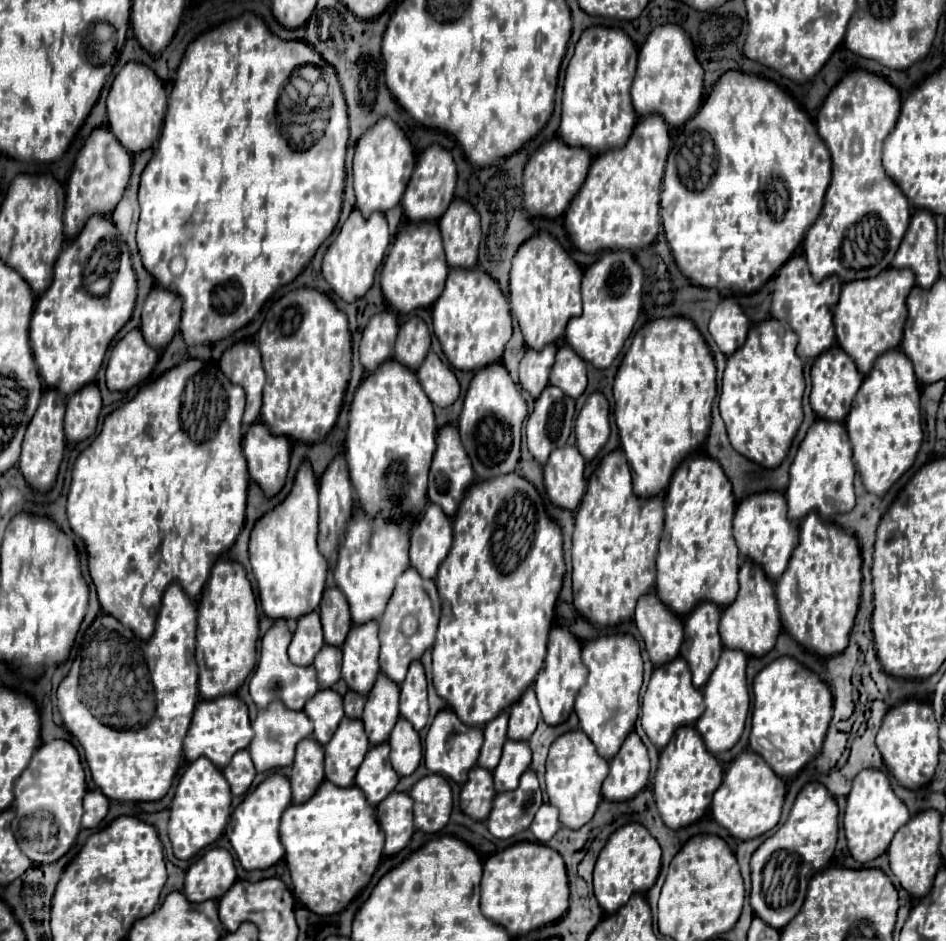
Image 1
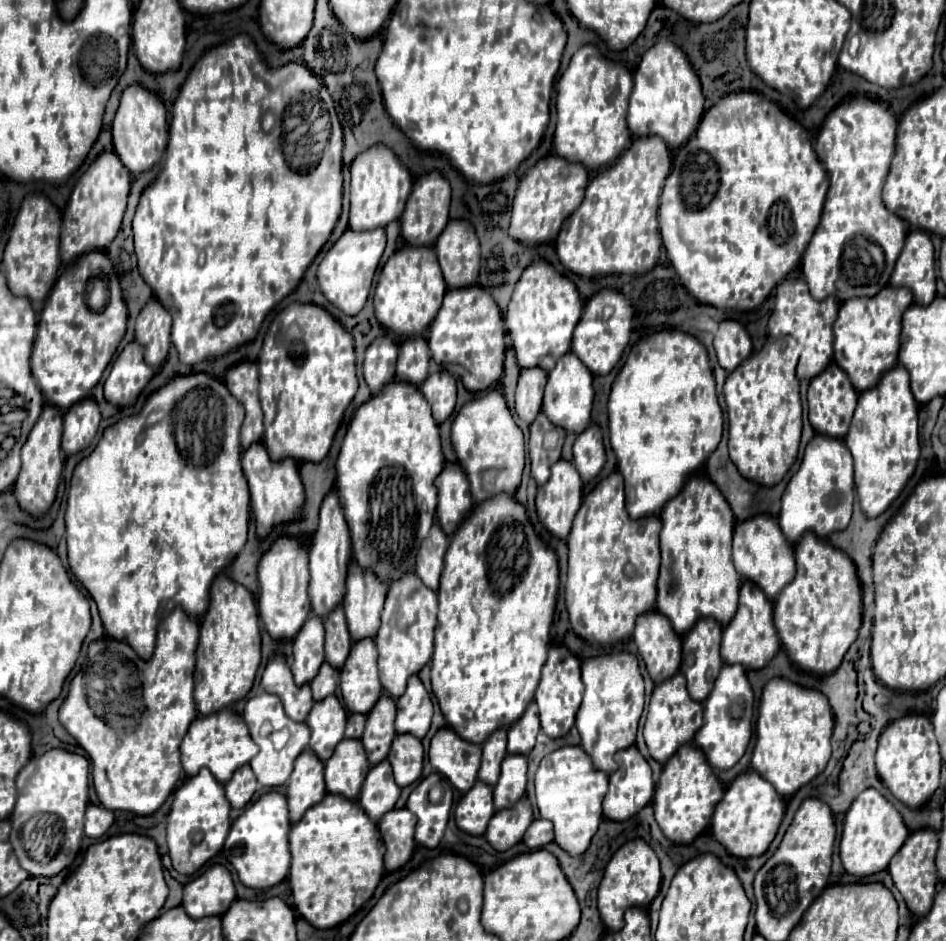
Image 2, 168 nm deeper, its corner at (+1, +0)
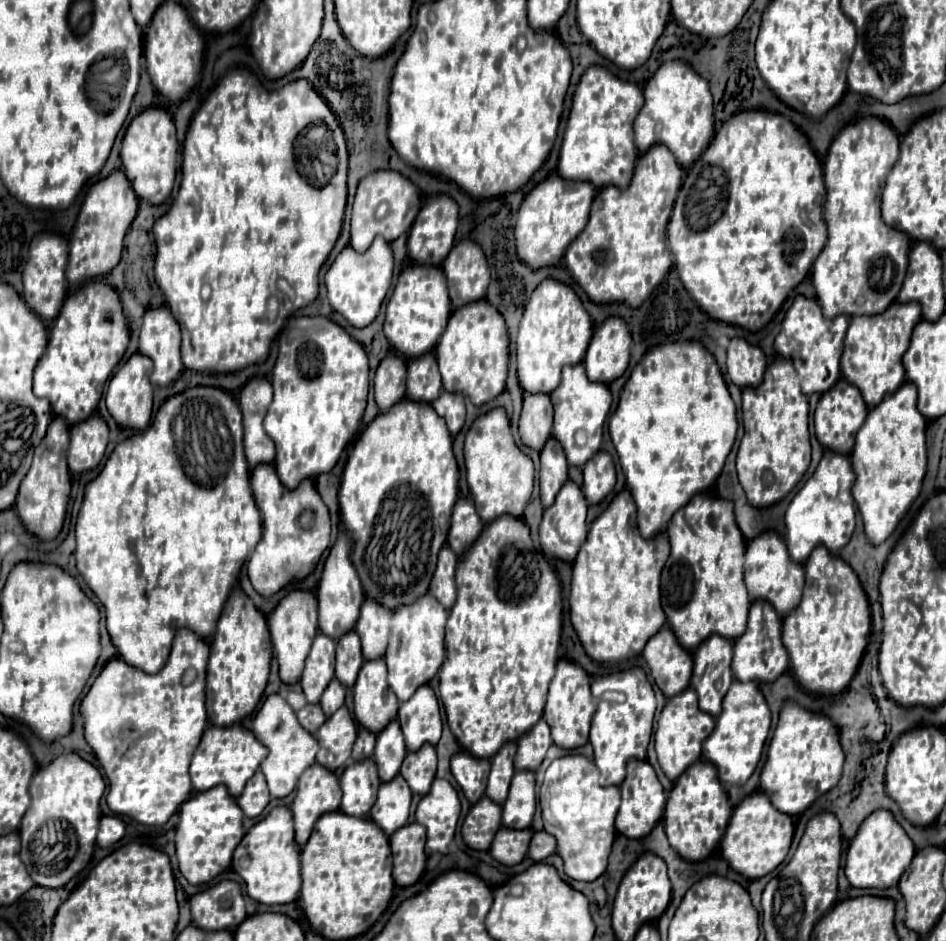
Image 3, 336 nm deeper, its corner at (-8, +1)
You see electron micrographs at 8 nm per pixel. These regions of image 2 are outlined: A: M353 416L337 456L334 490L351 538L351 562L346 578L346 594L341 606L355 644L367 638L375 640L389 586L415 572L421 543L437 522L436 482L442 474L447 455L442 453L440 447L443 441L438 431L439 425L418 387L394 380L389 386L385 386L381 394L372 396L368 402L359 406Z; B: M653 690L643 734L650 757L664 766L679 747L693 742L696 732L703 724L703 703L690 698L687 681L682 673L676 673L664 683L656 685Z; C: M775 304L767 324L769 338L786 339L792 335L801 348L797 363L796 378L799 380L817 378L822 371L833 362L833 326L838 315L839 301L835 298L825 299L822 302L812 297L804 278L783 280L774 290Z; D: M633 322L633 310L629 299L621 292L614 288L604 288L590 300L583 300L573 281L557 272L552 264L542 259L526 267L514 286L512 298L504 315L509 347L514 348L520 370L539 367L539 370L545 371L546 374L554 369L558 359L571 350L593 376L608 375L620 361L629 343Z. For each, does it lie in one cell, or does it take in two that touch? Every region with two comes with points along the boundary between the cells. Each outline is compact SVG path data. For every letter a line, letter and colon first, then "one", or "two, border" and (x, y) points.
A: two, border (351, 562), (353, 561), (361, 569), (369, 570), (388, 586)
B: one
C: one
D: two, border (585, 300), (580, 320), (573, 329), (570, 343), (571, 349)

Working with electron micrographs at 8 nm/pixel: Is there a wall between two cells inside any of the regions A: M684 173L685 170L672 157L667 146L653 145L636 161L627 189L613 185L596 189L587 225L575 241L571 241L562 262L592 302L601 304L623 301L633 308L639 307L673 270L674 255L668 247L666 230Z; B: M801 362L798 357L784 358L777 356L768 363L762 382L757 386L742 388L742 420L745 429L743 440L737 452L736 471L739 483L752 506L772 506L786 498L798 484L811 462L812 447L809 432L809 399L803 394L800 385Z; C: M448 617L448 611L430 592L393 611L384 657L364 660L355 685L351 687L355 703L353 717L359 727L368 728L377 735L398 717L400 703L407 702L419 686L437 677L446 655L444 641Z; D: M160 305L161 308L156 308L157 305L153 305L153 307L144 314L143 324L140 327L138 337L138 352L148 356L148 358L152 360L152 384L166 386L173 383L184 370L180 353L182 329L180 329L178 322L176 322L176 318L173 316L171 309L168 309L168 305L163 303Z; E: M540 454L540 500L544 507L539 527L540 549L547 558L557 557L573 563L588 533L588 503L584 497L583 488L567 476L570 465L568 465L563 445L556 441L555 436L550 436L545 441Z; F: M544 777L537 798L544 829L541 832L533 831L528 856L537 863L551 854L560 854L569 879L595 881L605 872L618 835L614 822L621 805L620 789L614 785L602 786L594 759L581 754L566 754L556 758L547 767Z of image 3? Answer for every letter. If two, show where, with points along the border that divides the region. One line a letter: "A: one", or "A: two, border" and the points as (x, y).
A: one
B: one
C: two, border (384, 657), (387, 671), (387, 687), (399, 703)
D: one
E: two, border (568, 478), (560, 486), (552, 502), (544, 507)
F: two, border (544, 828), (555, 839), (556, 852)

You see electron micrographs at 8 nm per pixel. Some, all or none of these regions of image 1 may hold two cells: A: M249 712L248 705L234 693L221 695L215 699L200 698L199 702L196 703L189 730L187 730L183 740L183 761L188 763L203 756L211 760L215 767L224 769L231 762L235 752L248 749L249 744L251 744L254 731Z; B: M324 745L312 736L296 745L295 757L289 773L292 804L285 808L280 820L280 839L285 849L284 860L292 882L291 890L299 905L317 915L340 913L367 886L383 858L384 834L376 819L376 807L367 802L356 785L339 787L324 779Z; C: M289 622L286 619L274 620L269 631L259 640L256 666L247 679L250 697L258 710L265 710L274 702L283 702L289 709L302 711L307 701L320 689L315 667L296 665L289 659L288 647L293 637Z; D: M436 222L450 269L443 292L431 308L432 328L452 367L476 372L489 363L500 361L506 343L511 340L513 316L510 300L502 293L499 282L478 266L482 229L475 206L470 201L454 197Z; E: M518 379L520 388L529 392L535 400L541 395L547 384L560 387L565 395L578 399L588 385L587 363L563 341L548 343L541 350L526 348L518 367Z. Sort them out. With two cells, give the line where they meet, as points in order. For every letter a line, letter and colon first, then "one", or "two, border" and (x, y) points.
A: one
B: two, border (324, 780), (306, 800), (292, 802)
C: one
D: two, border (477, 266), (469, 268), (452, 266), (450, 268)
E: two, border (559, 343), (554, 362), (550, 368), (549, 383)

